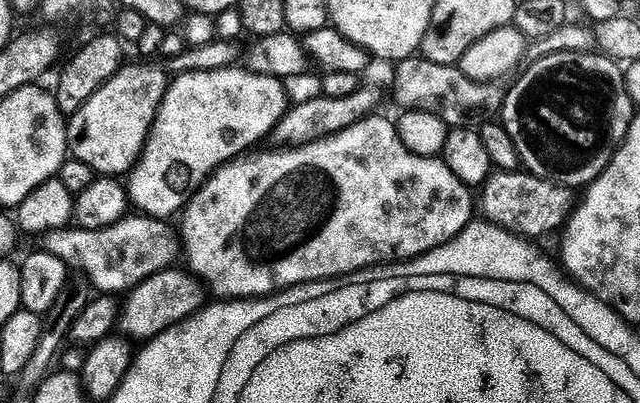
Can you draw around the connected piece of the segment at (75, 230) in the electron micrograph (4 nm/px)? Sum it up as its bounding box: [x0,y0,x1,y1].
[55,215,177,295]

